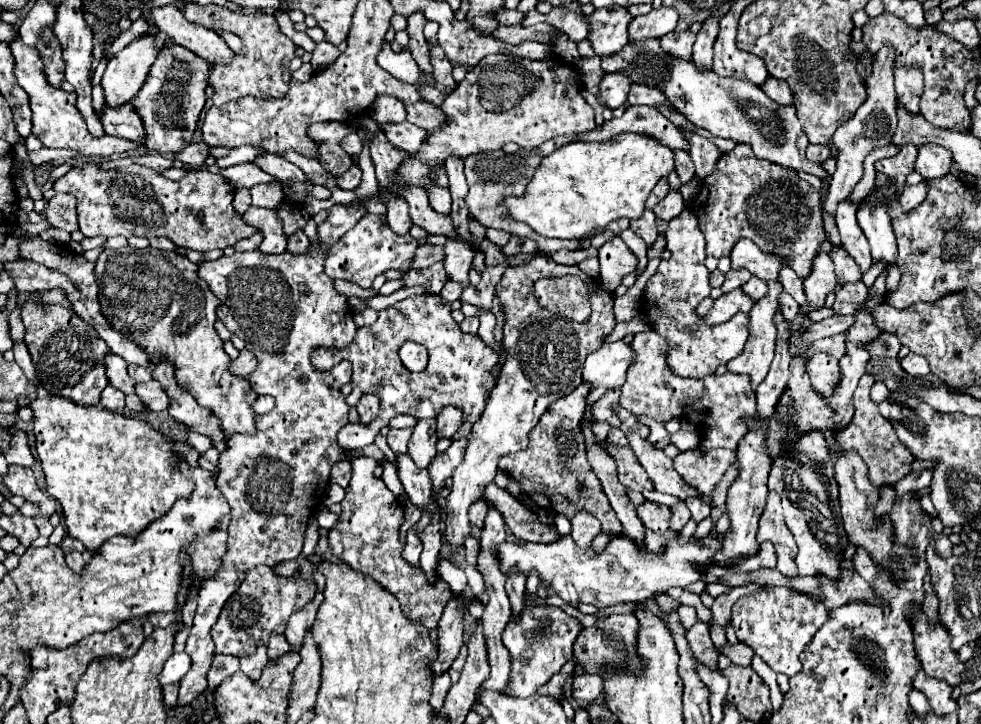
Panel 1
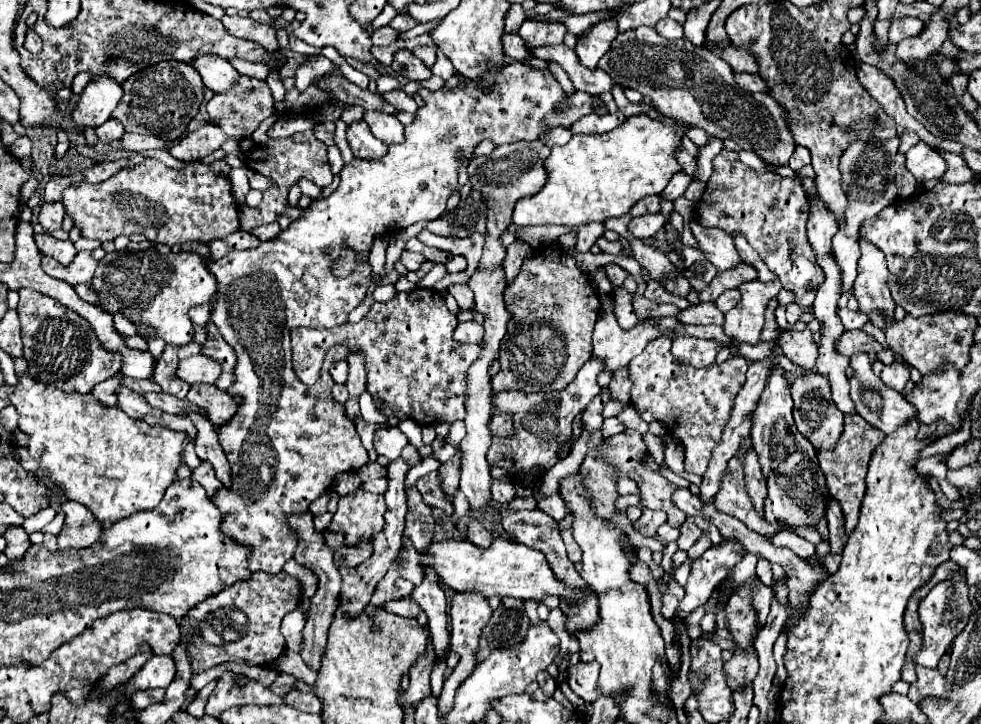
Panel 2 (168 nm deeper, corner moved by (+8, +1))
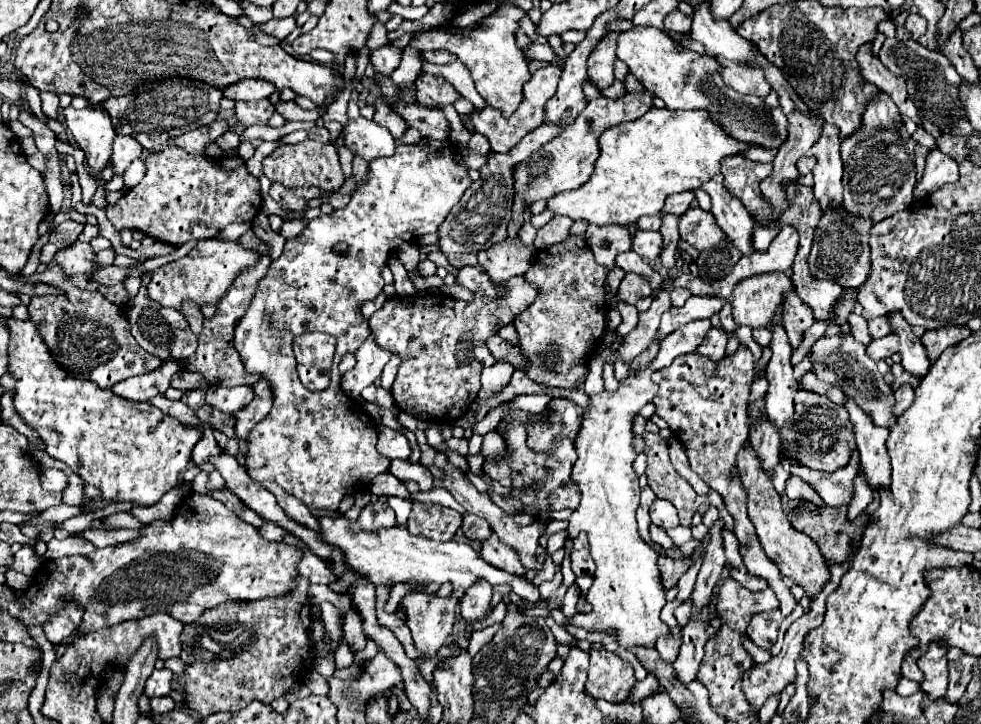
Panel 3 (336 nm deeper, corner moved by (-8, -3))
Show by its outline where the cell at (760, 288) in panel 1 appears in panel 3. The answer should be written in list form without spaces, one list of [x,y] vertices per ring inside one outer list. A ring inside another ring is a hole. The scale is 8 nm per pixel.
[[[726,303],[724,307],[722,307],[722,311],[720,311],[720,327],[726,331],[726,333],[734,333],[736,329],[738,329],[738,325],[736,325],[736,321],[732,319],[732,305],[730,303]]]

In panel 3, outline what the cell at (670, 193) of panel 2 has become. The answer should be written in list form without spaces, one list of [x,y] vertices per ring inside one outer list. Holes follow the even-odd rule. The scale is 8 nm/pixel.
[[[684,191],[684,195],[670,195],[662,207],[660,213],[672,213],[672,215],[682,215],[688,207],[690,201],[694,199],[694,191]]]

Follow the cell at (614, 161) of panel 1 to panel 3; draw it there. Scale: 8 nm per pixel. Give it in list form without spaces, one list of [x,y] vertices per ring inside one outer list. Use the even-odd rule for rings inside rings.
[[[652,107],[648,111],[648,115],[644,115],[644,119],[636,119],[636,123],[620,123],[616,127],[610,127],[608,131],[604,131],[604,135],[600,137],[600,159],[596,161],[596,167],[594,167],[594,173],[592,173],[592,179],[584,185],[584,187],[578,187],[576,191],[568,191],[568,193],[558,193],[554,195],[552,199],[548,199],[548,209],[552,209],[556,215],[566,215],[570,219],[586,219],[588,223],[594,223],[594,225],[612,225],[612,223],[618,223],[618,225],[628,225],[628,223],[634,223],[638,221],[640,217],[644,215],[656,215],[660,213],[664,201],[668,195],[674,195],[674,193],[682,193],[682,191],[696,191],[702,183],[710,181],[716,173],[720,173],[720,161],[728,155],[740,155],[744,153],[746,149],[750,147],[750,143],[742,143],[734,137],[730,137],[720,123],[716,123],[708,111],[670,111],[670,109],[656,109]]]

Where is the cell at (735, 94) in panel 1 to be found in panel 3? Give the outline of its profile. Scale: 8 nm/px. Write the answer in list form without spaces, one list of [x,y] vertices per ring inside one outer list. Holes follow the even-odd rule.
[[[632,27],[618,35],[616,57],[622,59],[638,81],[642,81],[648,91],[654,91],[668,109],[706,109],[712,119],[724,123],[732,137],[748,143],[762,145],[764,149],[778,149],[788,135],[788,121],[784,111],[770,109],[762,99],[752,95],[740,95],[730,87],[724,87],[718,75],[718,63],[714,57],[690,53],[690,49],[680,49],[674,45],[672,37],[656,27]]]

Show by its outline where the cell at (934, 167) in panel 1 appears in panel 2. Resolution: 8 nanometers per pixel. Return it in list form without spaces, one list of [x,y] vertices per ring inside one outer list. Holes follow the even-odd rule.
[[[916,143],[908,153],[906,153],[906,167],[908,171],[916,177],[918,183],[926,183],[930,179],[942,177],[946,171],[946,163],[942,155],[926,145],[926,143]]]

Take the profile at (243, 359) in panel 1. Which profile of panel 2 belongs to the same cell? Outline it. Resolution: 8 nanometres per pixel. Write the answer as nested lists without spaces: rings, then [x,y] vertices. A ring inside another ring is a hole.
[[[192,355],[188,359],[182,359],[176,371],[176,375],[190,385],[192,383],[216,383],[220,373],[222,373],[222,363],[206,355]]]

